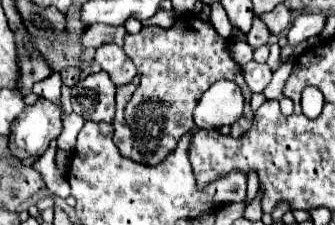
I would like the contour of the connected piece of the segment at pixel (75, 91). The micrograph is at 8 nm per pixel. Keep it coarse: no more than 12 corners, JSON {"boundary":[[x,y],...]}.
{"boundary":[[106,71],[72,87],[74,113],[84,121],[114,119],[116,85]]}

